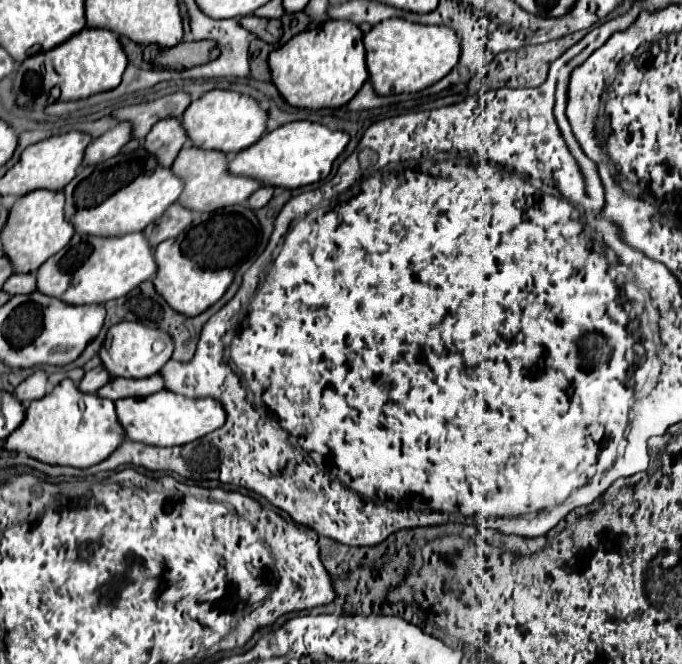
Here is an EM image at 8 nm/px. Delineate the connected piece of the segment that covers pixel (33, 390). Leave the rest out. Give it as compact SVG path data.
M36 370L14 390L14 394L22 404L30 404L46 396L46 384L48 384L48 374L44 370Z

